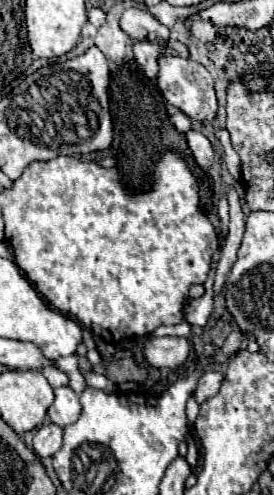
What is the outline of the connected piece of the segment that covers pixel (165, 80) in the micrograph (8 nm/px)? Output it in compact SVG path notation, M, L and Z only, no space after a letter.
M165 54L159 58L159 90L169 104L177 106L191 120L211 122L217 114L213 78L205 66L201 66L189 58L181 58L181 56L173 56L173 54Z

